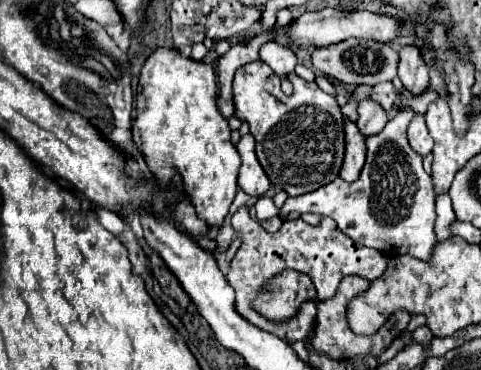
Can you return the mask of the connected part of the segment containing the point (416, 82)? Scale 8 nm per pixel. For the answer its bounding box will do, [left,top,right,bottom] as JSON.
[398,46,428,96]

